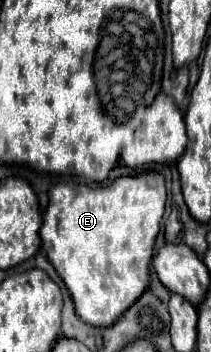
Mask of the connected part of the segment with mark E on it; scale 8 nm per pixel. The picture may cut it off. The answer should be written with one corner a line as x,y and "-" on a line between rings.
144,172
140,176
116,178
108,186
68,188
68,184
58,184
48,196
50,204
40,230
42,248
70,290
76,314
90,326
112,326
148,290
154,240
166,208
164,178
158,172

